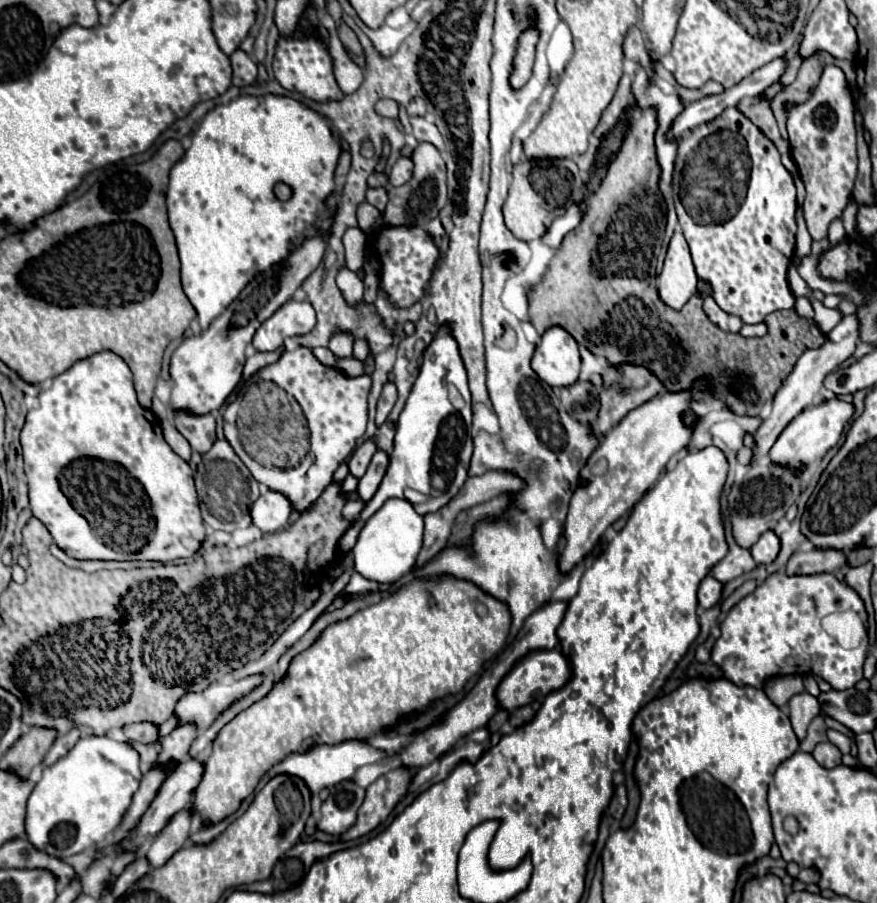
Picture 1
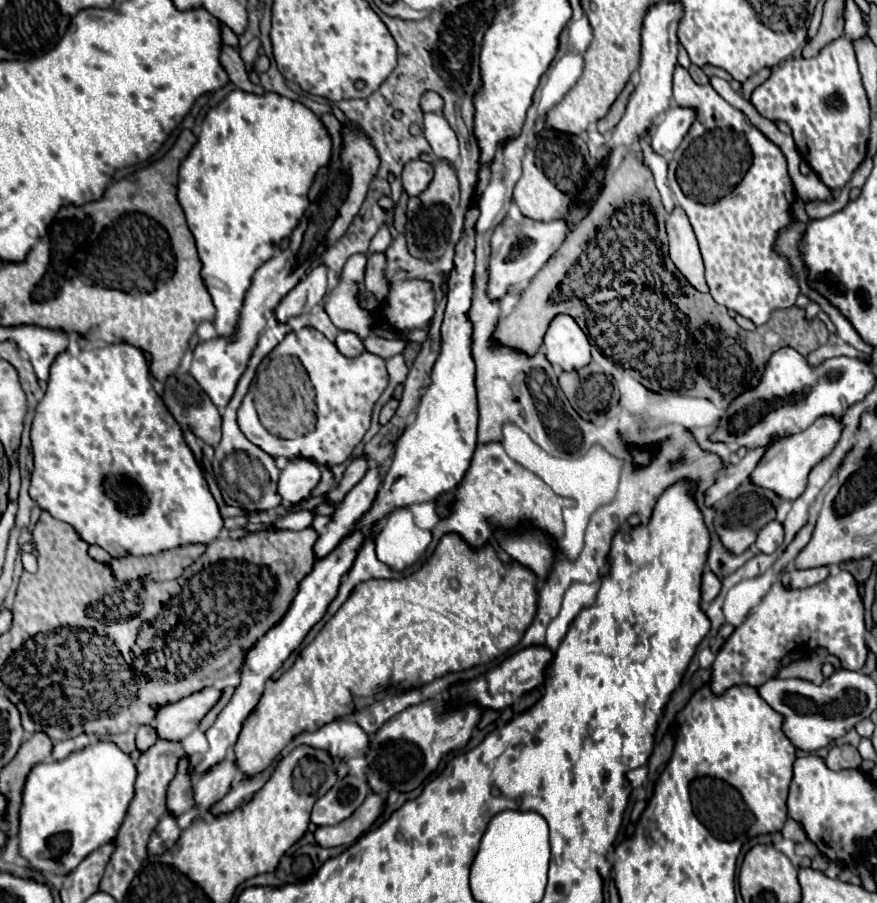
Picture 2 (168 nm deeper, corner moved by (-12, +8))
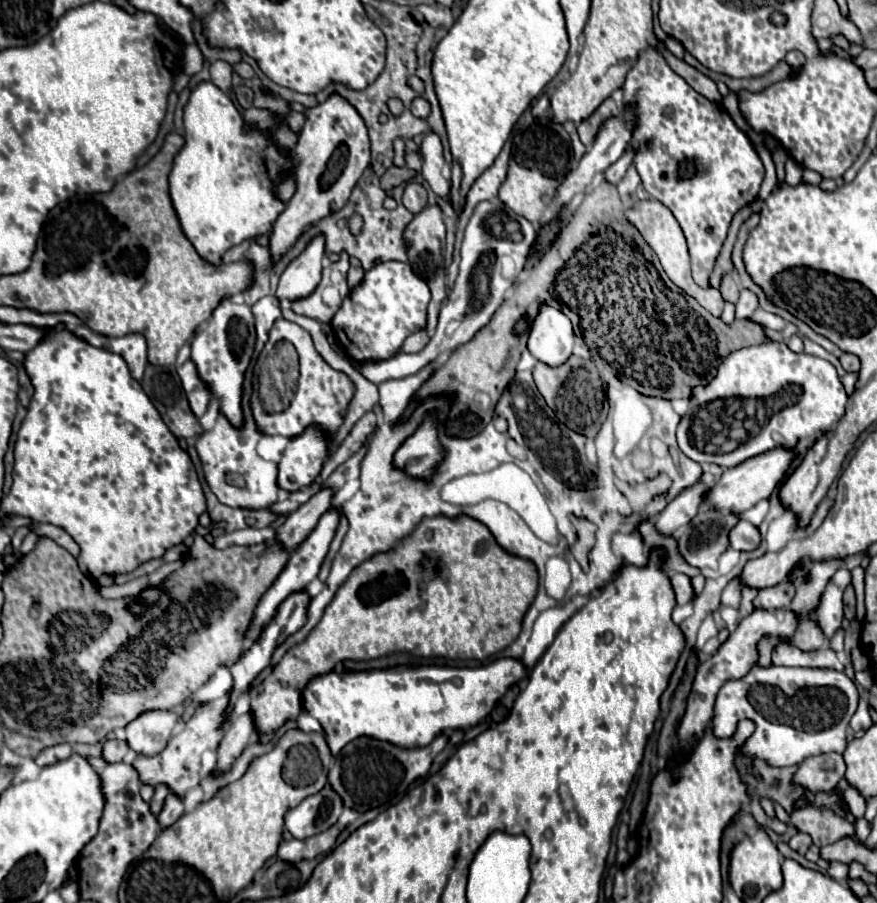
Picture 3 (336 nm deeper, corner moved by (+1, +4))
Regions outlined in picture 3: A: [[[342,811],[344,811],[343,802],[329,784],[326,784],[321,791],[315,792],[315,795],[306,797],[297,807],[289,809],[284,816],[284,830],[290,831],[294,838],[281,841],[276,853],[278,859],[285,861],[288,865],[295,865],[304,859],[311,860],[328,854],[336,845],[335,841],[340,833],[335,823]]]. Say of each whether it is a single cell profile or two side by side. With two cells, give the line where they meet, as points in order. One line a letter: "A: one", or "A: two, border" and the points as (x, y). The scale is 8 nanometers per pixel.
A: two, border (334, 826), (306, 838), (293, 838)

